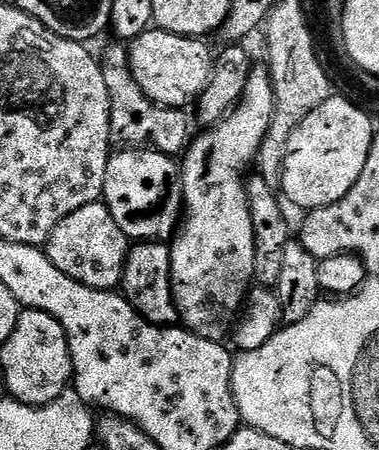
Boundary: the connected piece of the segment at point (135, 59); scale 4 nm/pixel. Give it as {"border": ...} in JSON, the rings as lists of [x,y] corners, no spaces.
{"border":[[[151,28],[129,43],[130,71],[140,84],[144,96],[157,106],[173,110],[190,108],[208,88],[213,76],[216,54],[210,51],[209,41],[200,38],[185,38],[167,30]]]}

